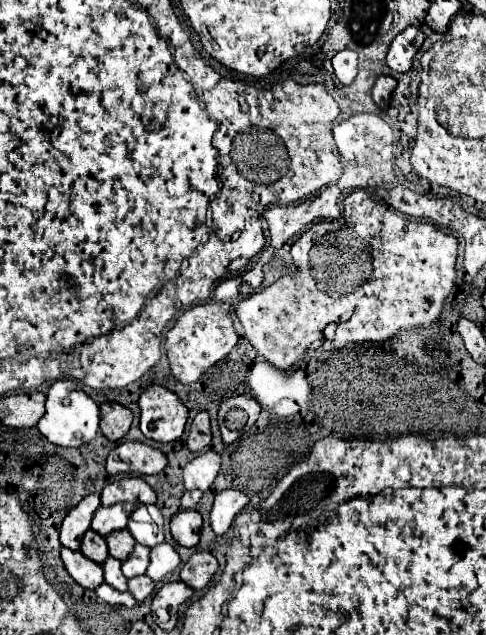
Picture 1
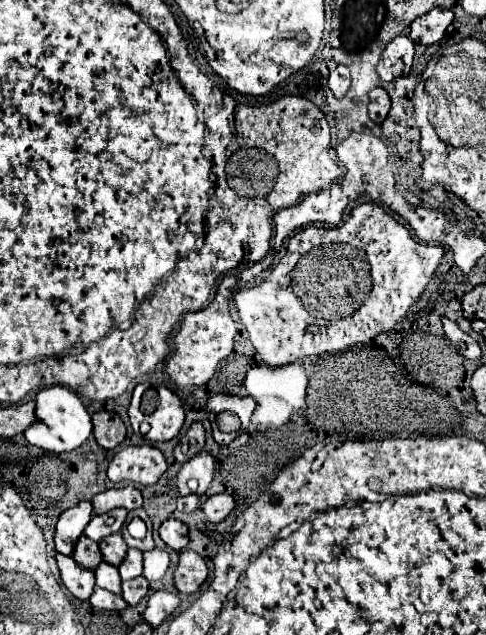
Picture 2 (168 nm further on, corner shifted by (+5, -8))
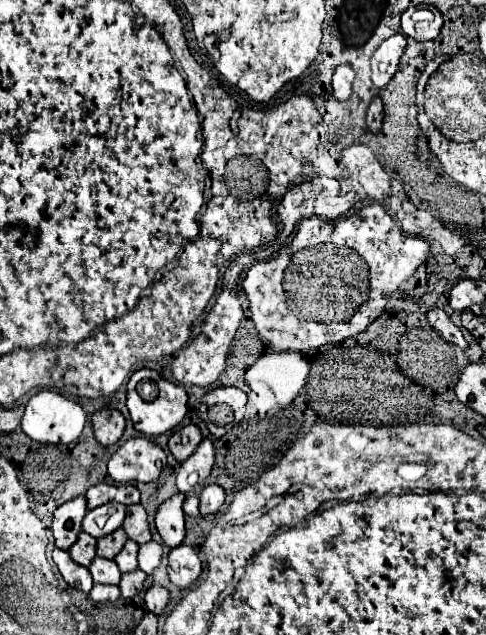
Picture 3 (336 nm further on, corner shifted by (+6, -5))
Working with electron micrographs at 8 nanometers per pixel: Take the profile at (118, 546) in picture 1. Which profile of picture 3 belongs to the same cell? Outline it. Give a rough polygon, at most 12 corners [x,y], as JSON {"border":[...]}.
{"border":[[122,527],[98,539],[98,555],[112,559],[126,543]]}

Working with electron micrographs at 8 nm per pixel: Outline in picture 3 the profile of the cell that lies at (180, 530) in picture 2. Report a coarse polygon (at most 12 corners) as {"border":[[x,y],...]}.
{"border":[[176,493],[156,511],[168,547],[184,539],[184,499]]}

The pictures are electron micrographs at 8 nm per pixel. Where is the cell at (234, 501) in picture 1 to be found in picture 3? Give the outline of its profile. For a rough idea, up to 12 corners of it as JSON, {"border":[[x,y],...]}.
{"border":[[206,485],[200,493],[200,513],[216,513],[224,489]]}

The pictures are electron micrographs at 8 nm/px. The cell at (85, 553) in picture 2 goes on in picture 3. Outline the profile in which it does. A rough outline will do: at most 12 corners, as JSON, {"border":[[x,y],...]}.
{"border":[[80,533],[70,557],[88,567],[96,557],[96,539]]}

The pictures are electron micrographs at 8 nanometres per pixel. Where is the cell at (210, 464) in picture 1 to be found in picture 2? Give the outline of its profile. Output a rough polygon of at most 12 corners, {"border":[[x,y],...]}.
{"border":[[199,452],[177,474],[181,496],[191,494],[187,482],[195,478],[203,494],[215,472],[215,458]]}

